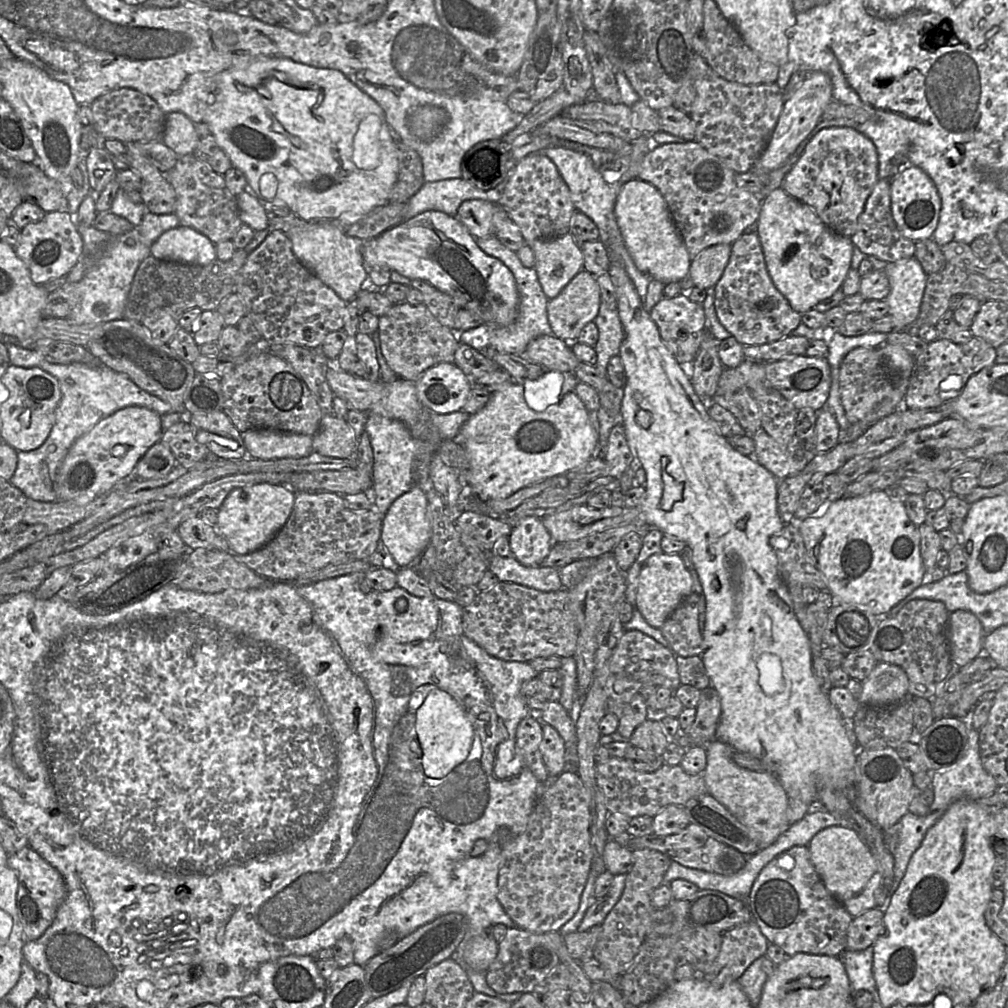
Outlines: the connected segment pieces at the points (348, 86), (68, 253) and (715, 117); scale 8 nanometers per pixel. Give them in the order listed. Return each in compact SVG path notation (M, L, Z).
M264 57L243 69L231 69L222 75L215 102L207 109L203 122L210 127L217 144L228 155L232 165L245 174L248 188L263 204L268 213L272 203L281 200L291 212L305 221L331 221L352 223L376 207L388 203L389 195L399 173L396 138L388 125L383 109L343 73L333 69L314 68L280 57Z
M67 210L52 211L20 231L18 244L14 247L17 256L27 265L34 284L44 285L53 279L65 277L83 256L83 240L75 217Z
M694 53L690 63L690 79L696 90L696 98L690 112L695 122L695 140L711 154L719 157L735 173L750 171L765 150L777 125L786 98L784 90L777 82L745 85L728 81L720 77L698 53Z

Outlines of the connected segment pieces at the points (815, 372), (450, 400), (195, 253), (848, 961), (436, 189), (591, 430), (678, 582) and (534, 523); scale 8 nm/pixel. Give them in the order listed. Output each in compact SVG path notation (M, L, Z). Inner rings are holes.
M798 356L794 359L784 359L774 362L752 362L744 360L735 368L724 368L718 382L717 391L709 402L721 405L723 398L729 398L741 388L750 391L756 386L765 385L777 390L796 410L811 408L821 410L830 393L830 366L825 357Z
M442 362L426 369L415 381L419 402L429 411L461 411L472 389L469 378L454 363Z
M177 226L161 234L150 248L150 255L159 260L172 260L193 265L207 265L216 259L215 244L193 228Z
M874 947L861 951L845 950L837 957L845 966L853 991L867 990L879 1000L873 973Z
M462 178L425 182L407 202L405 220L429 210L441 211L451 217L457 217L462 202L471 199L482 199L499 203L502 193L495 188L481 190Z
M515 381L505 389L500 389L499 391L492 393L489 402L480 411L473 415L470 415L469 419L463 424L457 435L457 442L459 442L459 444L461 444L461 446L464 448L469 462L469 485L472 488L473 494L481 501L505 499L518 490L525 488L531 484L554 476L563 475L568 471L581 466L592 456L596 455L598 441L599 434L595 428L594 415L586 409L583 402L575 393L575 390L566 393L558 403L549 406L545 410L540 411L528 404L525 398L524 385Z
M663 552L651 555L643 564L636 590L636 604L645 621L661 628L670 614L692 592L692 579L680 554Z
M536 516L522 519L508 538L512 556L526 567L540 566L555 544L542 518Z

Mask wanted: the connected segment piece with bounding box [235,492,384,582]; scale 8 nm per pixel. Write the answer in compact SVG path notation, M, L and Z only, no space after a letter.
M295 492L292 512L281 530L261 549L245 554L235 554L235 559L249 567L267 581L294 582L306 573L315 572L330 564L368 560L381 541L384 516L375 508L353 511L348 508L343 496L330 492Z

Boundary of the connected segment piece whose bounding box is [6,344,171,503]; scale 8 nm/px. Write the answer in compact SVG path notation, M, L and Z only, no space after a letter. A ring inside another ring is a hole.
M6 344L6 346L11 365L40 368L58 380L61 391L60 402L55 411L55 421L48 438L35 450L17 452L17 467L9 481L11 485L34 501L48 503L57 501L54 482L65 456L73 443L91 431L100 420L129 406L145 407L157 412L160 416L171 412L167 402L145 392L126 375L106 366L88 366L83 363L51 364L34 349L25 349L15 344Z

